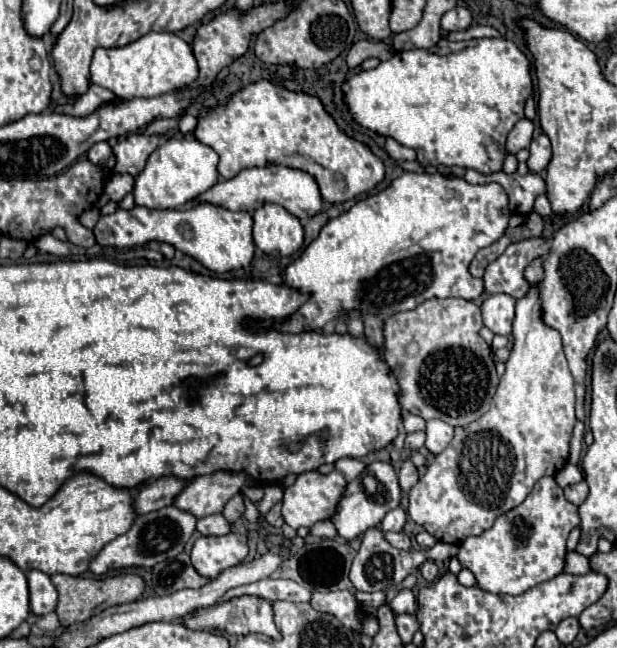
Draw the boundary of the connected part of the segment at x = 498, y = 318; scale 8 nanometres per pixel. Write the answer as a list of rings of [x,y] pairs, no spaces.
[[[493,294],[483,302],[481,312],[485,326],[493,334],[511,336],[511,326],[515,320],[515,298],[509,294]]]

